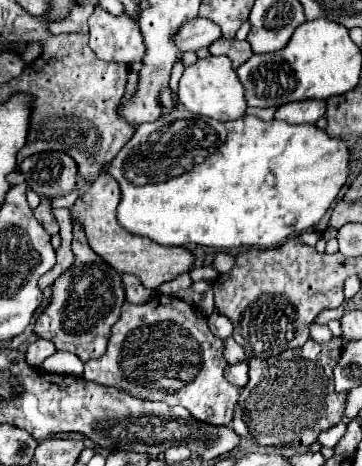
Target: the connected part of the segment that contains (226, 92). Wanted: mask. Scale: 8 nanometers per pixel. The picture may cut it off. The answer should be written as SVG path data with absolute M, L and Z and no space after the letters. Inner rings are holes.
M206 57L198 59L194 65L184 69L184 75L178 85L178 99L180 103L198 115L212 117L216 121L234 121L240 119L246 113L246 91L240 83L236 71L232 69L232 63L228 57Z

